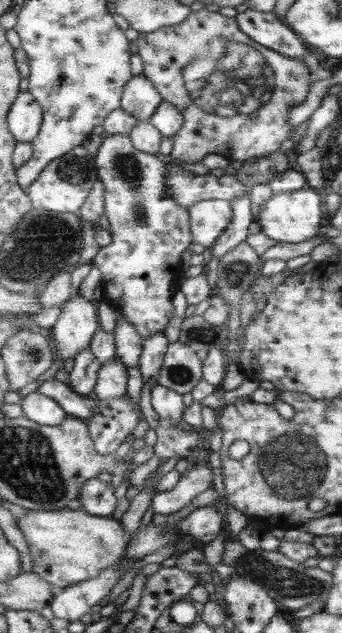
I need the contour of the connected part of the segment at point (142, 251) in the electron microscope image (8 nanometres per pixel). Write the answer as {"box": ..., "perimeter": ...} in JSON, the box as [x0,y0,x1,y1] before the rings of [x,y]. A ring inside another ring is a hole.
{"box":[93,134,192,339],"perimeter":[[[129,134],[126,135],[109,135],[102,143],[99,154],[97,155],[97,165],[100,170],[100,179],[103,180],[103,184],[107,189],[107,217],[111,222],[111,235],[113,236],[113,242],[104,246],[100,249],[97,256],[94,258],[93,264],[97,266],[101,273],[103,274],[102,285],[104,286],[104,296],[106,301],[117,311],[121,310],[123,312],[123,316],[132,323],[134,329],[138,331],[141,337],[144,339],[146,337],[150,337],[150,335],[154,335],[154,333],[163,333],[164,329],[166,329],[166,325],[168,325],[168,321],[172,319],[172,316],[175,315],[174,305],[172,304],[172,296],[176,293],[178,288],[178,281],[180,281],[180,277],[184,277],[185,267],[187,255],[186,251],[188,249],[188,245],[192,242],[191,232],[190,232],[190,214],[188,214],[189,208],[182,206],[182,204],[178,204],[166,189],[168,189],[168,172],[166,172],[167,165],[169,160],[163,159],[160,156],[155,156],[150,153],[144,153],[143,150],[140,150],[138,147],[134,145],[134,142],[129,137]]]}

